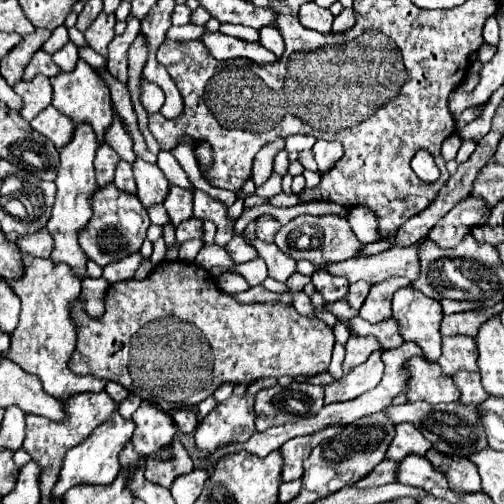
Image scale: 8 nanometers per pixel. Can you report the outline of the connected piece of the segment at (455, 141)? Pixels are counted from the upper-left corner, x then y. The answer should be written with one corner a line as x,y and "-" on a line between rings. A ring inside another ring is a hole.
457,134
449,136
449,138
443,142
443,146
441,146
441,156
443,156
447,162
453,160
455,154
457,154
457,150
459,150
459,146
461,146
461,138
459,138

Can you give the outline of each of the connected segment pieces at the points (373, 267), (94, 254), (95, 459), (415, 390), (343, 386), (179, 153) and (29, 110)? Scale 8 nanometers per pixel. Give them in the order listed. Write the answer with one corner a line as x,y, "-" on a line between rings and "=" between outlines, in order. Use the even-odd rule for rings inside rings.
395,246
375,256
361,256
343,260
339,264
329,264
325,268
335,276
343,276
349,282
365,280
369,284
383,282
391,276
403,276
407,280
415,280
419,276
419,260
417,260
417,246
=
107,184
107,188
97,188
91,196
91,208
93,216
89,224
79,230
79,244
83,252
97,262
99,266
121,260
133,252
137,252
145,240
145,232
149,228
149,216
143,204
139,204
137,196
131,196
131,192
119,192
115,184
=
115,412
113,418
107,420
107,422
103,422
99,428
95,428
93,434
91,434
85,442
81,442
79,446
71,448
71,450
65,454
63,468
61,468
61,472
59,472
59,480
57,480
55,490
53,490
53,498
59,500
69,488
79,486
79,484
91,484
91,486
93,486
93,484
95,484
95,486
111,484
111,482
117,478
119,470
121,470
119,458
117,458
117,456
119,456
119,450
121,450
121,448
125,446
125,442
131,438
133,430
135,430
133,420
123,420
123,418
119,416
119,412
=
415,356
407,360
405,370
409,374
405,390
409,402
425,400
429,404
439,404
459,400
459,390
455,388
451,376
443,376
439,364
=
373,352
367,358
367,362
363,362
361,366
355,366
347,376
325,386
325,404
347,402
355,396
361,396
365,390
375,388
383,376
381,354
383,352
=
188,136
182,137
178,145
171,151
171,153
181,164
181,167
185,170
185,173
187,174
189,180
191,180
193,186
195,186
195,189
202,190
219,201
222,200
227,207
231,206
235,200
237,200
234,192
211,186
204,179
194,155
194,143
192,141
191,148
191,140
=
35,76
35,80
21,80
19,84
13,86
13,90
23,98
23,108
21,108
21,116
31,122
45,106
51,104
51,94
53,88
49,84
47,76

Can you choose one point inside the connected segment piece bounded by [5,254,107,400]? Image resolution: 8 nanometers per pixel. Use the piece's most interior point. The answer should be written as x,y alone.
42,343

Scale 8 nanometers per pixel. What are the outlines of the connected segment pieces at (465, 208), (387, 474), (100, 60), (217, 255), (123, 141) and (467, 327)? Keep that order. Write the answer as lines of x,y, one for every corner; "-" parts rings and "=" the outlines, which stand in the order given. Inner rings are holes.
469,196
459,204
455,204
455,208
451,208
451,212
447,212
439,220
439,224
431,228
427,238
441,248
445,246
451,248
459,244
461,238
467,232
471,232
471,228
485,224
487,216
489,216
489,208
483,204
483,200
=
383,460
371,474
367,474
363,480
355,482
355,486
357,488
375,488
375,486
393,482
395,480
395,468
397,468
397,462
=
89,46
79,50
79,58
83,58
93,70
99,70
99,68
107,70
107,60
105,60
105,56
99,56
99,54
97,54
95,50
91,50
=
216,244
203,246
195,258
195,264
207,270
215,266
232,267
235,265
226,250
=
115,114
115,122
111,122
111,128
107,128
107,140
105,144
109,144
123,160
131,162
135,160
135,152
133,152
133,138
127,132
123,120
=
503,302
485,308
485,310
471,310
471,312
457,312
457,314
445,314
443,324
441,324
441,334
443,336
455,336
455,334
465,334
465,336
475,336
479,326
487,322
491,316
499,314
503,310

